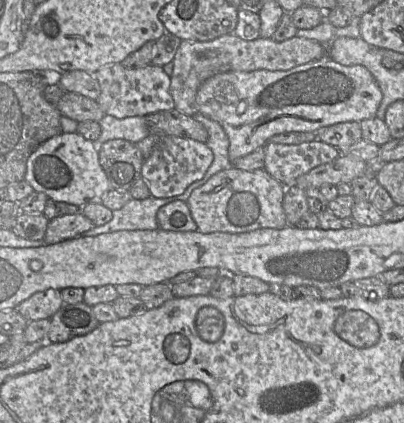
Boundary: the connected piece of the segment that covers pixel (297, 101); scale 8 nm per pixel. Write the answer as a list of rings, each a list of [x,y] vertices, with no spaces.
[[[327,55],[323,56],[322,58],[318,59],[318,60],[314,60],[311,61],[309,63],[303,64],[303,65],[299,65],[296,66],[292,69],[286,70],[286,71],[269,71],[269,70],[256,70],[256,71],[251,71],[251,72],[226,72],[226,73],[220,73],[217,75],[212,76],[211,78],[207,79],[198,89],[197,92],[197,96],[196,96],[196,104],[197,104],[197,110],[198,113],[204,115],[205,117],[208,117],[209,119],[216,121],[217,123],[219,123],[222,128],[224,129],[226,135],[228,136],[230,145],[229,145],[229,160],[230,160],[230,167],[231,163],[233,161],[235,161],[238,158],[241,158],[243,156],[246,156],[256,150],[258,150],[259,148],[262,148],[265,144],[267,144],[269,138],[275,136],[275,135],[279,135],[282,133],[289,133],[289,132],[314,132],[319,128],[322,127],[327,127],[327,126],[331,126],[337,123],[343,123],[343,122],[361,122],[363,120],[366,119],[371,119],[374,118],[376,116],[377,110],[381,104],[382,101],[382,92],[380,87],[378,86],[375,78],[373,77],[373,75],[368,71],[368,69],[366,69],[364,66],[362,65],[352,65],[352,66],[344,66],[339,64],[338,62],[333,61],[331,58],[329,58]]]

